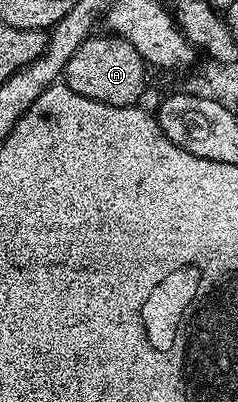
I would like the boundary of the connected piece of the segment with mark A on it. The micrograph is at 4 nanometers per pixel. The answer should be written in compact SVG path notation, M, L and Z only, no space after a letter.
M110 32L99 33L92 33L90 38L83 41L81 48L73 52L69 64L63 70L65 84L73 88L73 92L101 104L134 106L140 101L139 97L147 86L149 67L137 52L137 48L129 44L129 40Z

